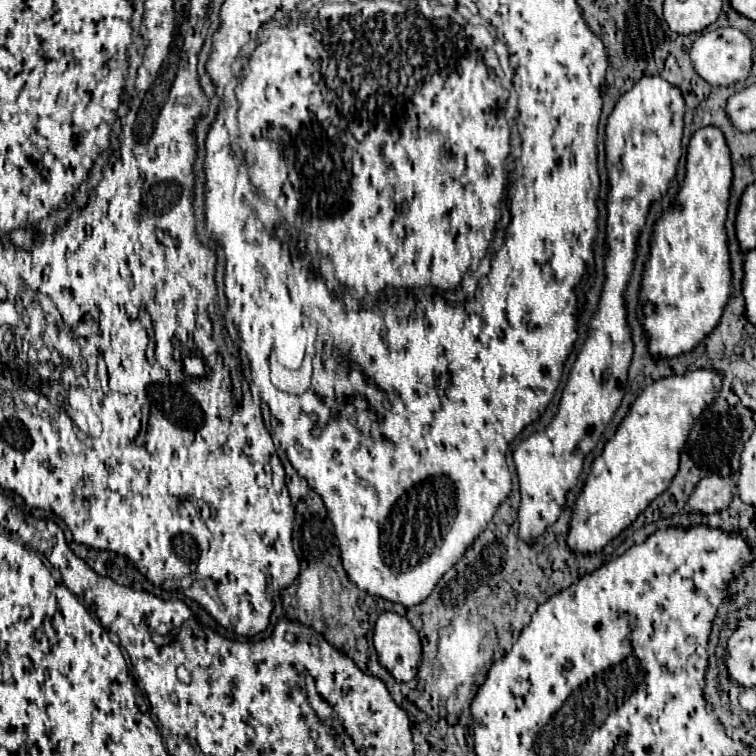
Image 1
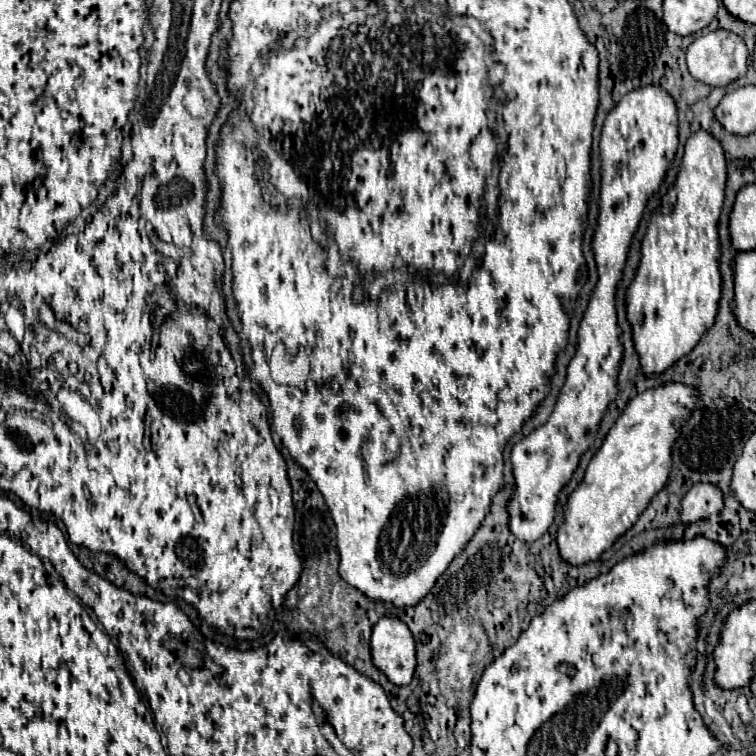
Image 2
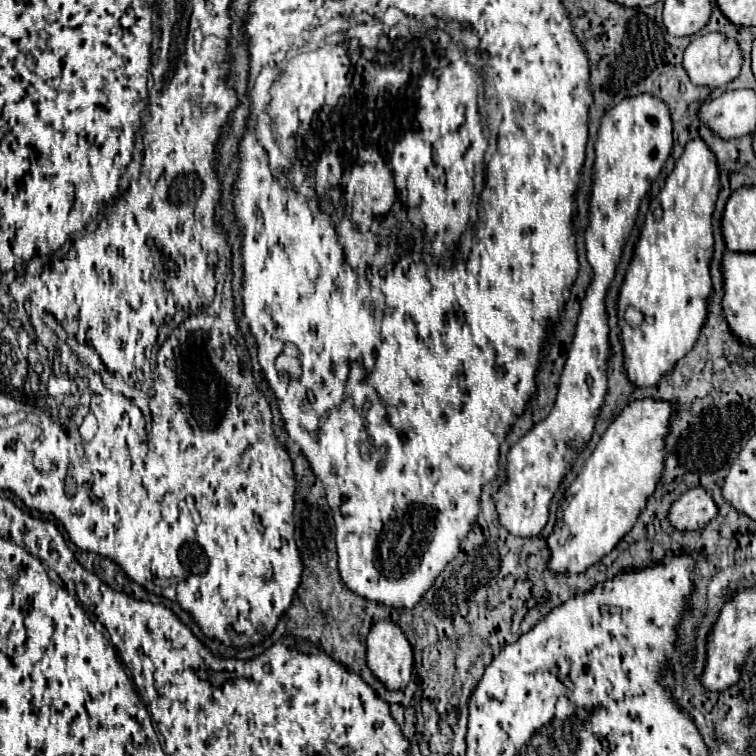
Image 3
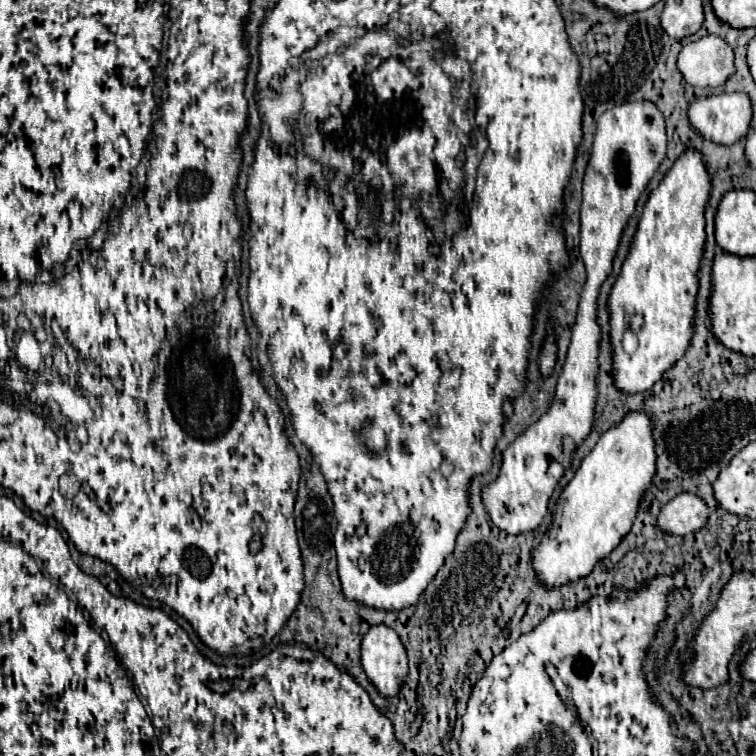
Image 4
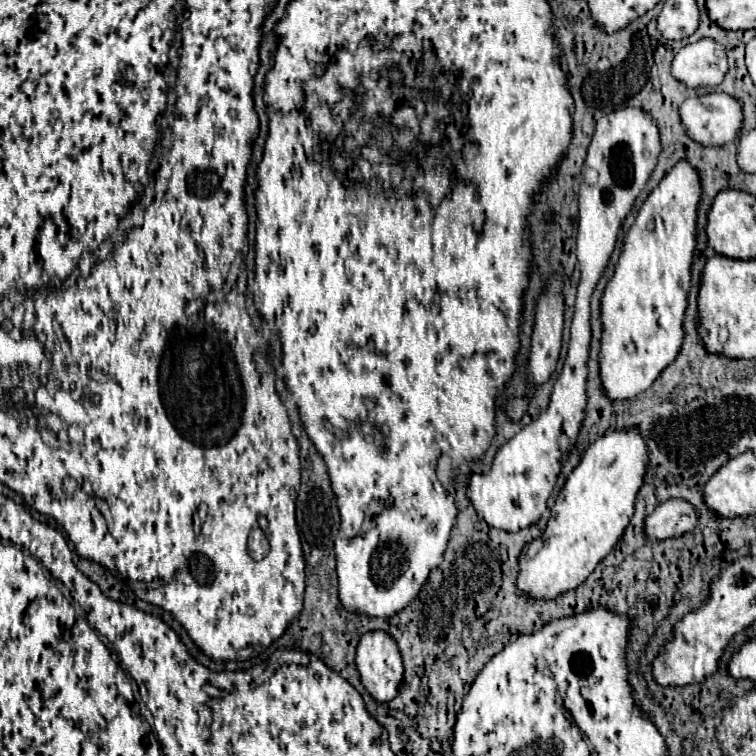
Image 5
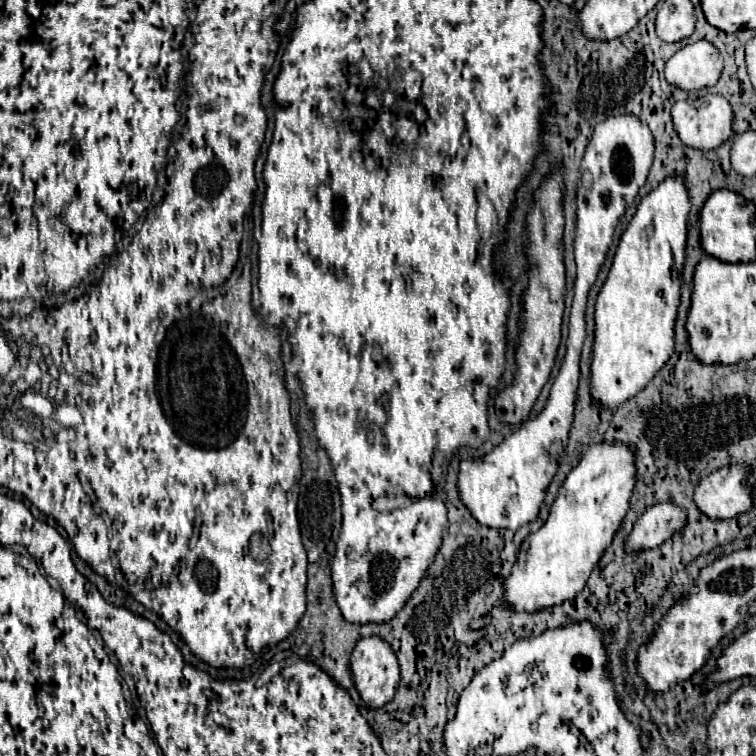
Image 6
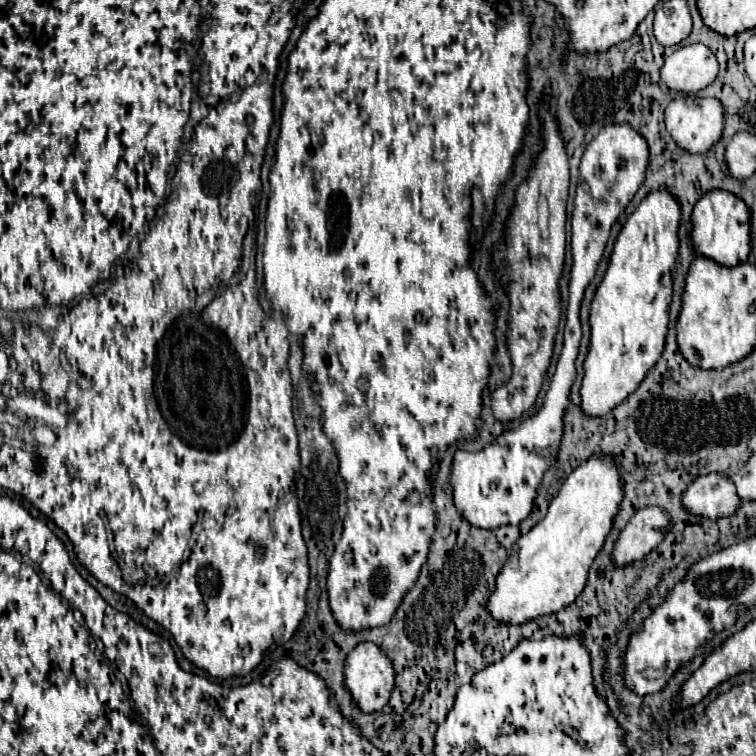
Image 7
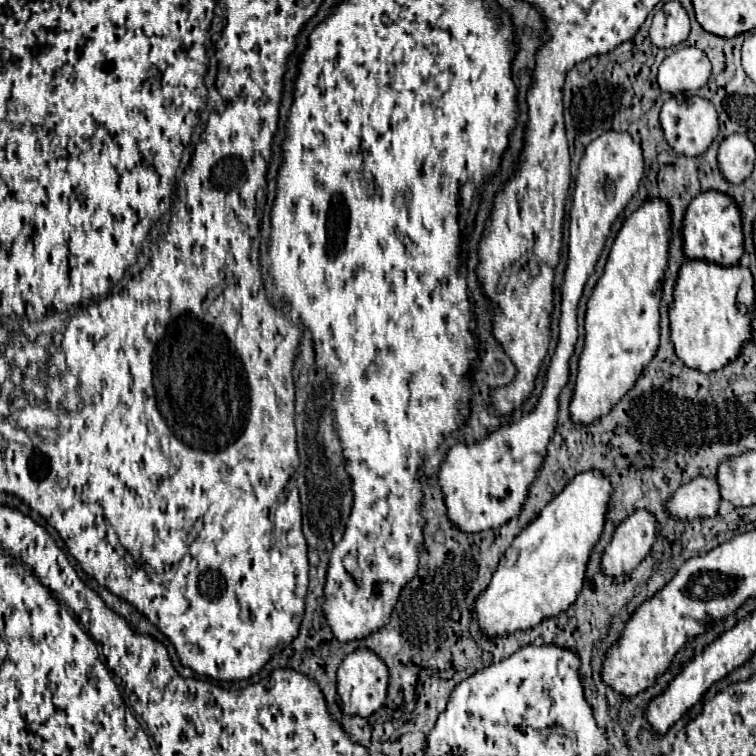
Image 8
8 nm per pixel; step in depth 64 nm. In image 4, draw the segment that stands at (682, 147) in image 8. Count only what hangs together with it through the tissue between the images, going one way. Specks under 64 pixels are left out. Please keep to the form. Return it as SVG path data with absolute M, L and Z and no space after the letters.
M714 94L688 106L692 128L716 144L734 144L750 130L750 98L746 94Z

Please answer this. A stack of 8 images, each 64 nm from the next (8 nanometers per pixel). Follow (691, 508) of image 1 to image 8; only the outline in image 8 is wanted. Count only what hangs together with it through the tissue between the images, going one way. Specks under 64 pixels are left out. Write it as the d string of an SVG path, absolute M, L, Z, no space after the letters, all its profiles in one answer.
M636 510L618 524L610 544L602 554L602 572L606 576L630 574L650 552L656 540L656 520L646 510Z

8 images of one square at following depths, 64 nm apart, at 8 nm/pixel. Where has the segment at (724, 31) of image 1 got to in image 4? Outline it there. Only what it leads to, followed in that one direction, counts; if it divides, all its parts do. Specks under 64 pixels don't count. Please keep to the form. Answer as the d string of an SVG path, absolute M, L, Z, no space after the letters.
M704 36L680 50L676 66L688 84L716 88L734 72L734 54L722 38Z

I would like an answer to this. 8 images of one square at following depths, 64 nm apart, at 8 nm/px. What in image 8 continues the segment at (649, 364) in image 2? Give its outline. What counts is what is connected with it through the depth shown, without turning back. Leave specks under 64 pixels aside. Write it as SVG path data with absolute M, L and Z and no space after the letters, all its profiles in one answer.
M662 200L644 202L620 228L614 246L608 254L604 274L596 282L584 316L584 350L578 360L578 376L576 386L570 398L570 416L574 424L592 424L612 410L612 406L634 386L642 368L652 360L658 348L658 304L660 304L660 288L666 272L666 248L668 248L668 226L670 226L670 210Z

